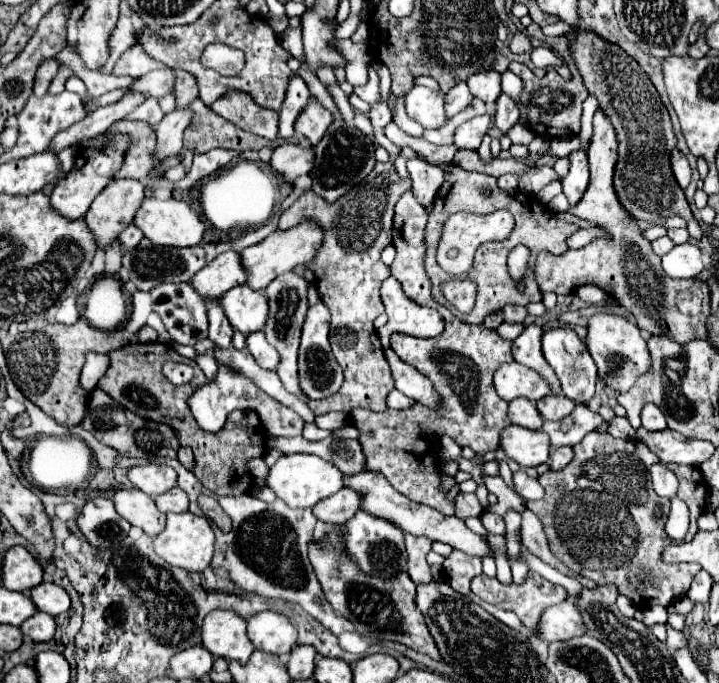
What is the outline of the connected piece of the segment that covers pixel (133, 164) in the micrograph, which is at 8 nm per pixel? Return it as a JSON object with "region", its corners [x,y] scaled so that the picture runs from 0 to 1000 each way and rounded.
{"region":[[[166,176],[160,179],[149,193],[154,196],[174,196],[179,199],[179,214],[174,220],[171,240],[160,261],[188,261],[199,264],[218,240],[210,237],[210,225],[216,220],[216,193],[204,179],[182,179],[182,176]]]}

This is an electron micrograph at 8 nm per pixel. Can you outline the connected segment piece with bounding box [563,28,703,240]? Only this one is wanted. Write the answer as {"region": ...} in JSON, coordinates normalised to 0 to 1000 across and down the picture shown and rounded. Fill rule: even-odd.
{"region":[[[797,41],[783,50],[791,59],[797,88],[808,105],[819,141],[828,141],[836,164],[850,176],[858,208],[861,237],[855,246],[855,278],[861,296],[883,322],[917,325],[928,316],[947,316],[955,322],[955,337],[964,351],[975,351],[978,337],[964,319],[950,278],[936,261],[930,225],[942,211],[930,167],[894,100],[858,64],[839,59],[816,41]]]}

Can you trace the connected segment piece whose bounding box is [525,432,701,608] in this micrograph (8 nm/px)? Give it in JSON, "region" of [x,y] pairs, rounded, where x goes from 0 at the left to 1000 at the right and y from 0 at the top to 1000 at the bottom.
{"region":[[[847,633],[816,635],[805,650],[797,653],[797,665],[797,673],[783,688],[764,688],[761,694],[750,697],[758,726],[752,732],[730,735],[730,741],[750,755],[766,808],[800,840],[825,849],[830,858],[855,855],[858,867],[872,873],[886,890],[903,890],[911,884],[930,887],[933,881],[950,876],[975,829],[969,824],[925,826],[919,820],[922,802],[939,791],[928,785],[925,764],[911,764],[908,758],[914,738],[922,738],[925,744],[930,741],[930,732],[914,726],[905,712],[903,685],[914,679],[917,671],[892,644],[861,644]]]}

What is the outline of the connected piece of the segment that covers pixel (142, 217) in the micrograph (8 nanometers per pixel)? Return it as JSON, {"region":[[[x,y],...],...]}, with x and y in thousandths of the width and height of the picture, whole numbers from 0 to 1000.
{"region":[[[199,290],[193,307],[188,310],[185,325],[202,343],[202,348],[207,348],[218,360],[246,360],[246,363],[274,360],[274,357],[280,357],[280,348],[285,340],[285,331],[277,322],[277,313],[271,307],[266,307],[260,296],[241,293],[241,290],[235,290],[235,293]]]}

